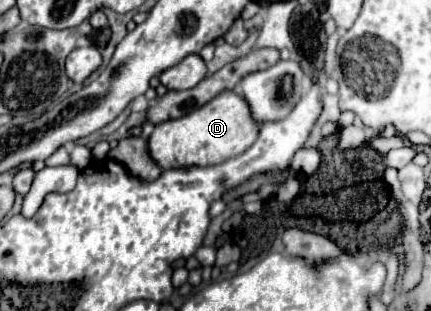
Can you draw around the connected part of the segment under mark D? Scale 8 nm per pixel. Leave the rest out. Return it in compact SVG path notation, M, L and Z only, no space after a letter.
M225 91L209 101L209 105L203 105L185 117L155 125L147 139L147 151L161 169L183 169L189 165L209 167L241 155L245 149L249 149L249 145L253 145L257 133L259 125L251 119L245 99L233 91Z

